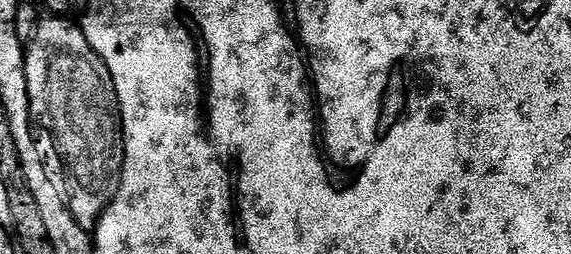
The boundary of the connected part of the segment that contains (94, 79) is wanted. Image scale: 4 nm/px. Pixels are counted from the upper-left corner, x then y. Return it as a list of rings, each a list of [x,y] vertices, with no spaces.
[[[46,17],[41,20],[36,29],[33,39],[29,40],[25,48],[26,53],[26,76],[28,77],[28,97],[30,98],[30,118],[35,124],[38,123],[46,130],[46,135],[50,138],[50,143],[54,146],[56,154],[62,158],[62,171],[66,174],[66,187],[64,183],[64,194],[70,205],[70,212],[74,214],[74,219],[87,229],[93,228],[97,224],[99,215],[106,210],[107,203],[111,202],[113,196],[118,193],[118,186],[122,183],[122,166],[126,160],[126,149],[122,138],[122,108],[118,106],[118,94],[116,85],[110,76],[110,70],[106,67],[106,62],[96,54],[92,45],[88,45],[88,37],[82,32],[81,26],[77,22],[69,23],[66,17]]]

